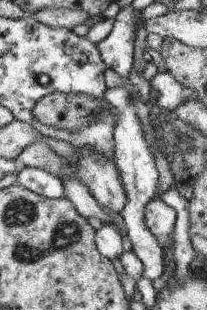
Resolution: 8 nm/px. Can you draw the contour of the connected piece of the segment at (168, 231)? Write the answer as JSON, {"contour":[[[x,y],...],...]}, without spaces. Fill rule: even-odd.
{"contour":[[[157,197],[146,204],[144,226],[158,241],[165,240],[172,234],[176,222],[175,212]]]}

